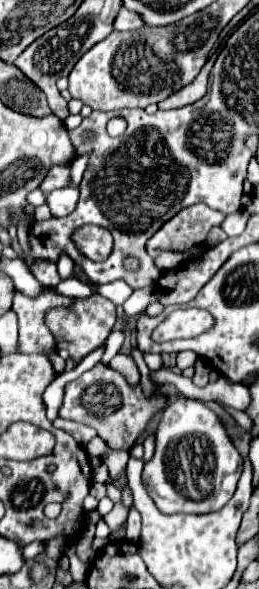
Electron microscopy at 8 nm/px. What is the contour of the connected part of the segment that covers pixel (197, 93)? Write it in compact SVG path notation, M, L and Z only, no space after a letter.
M219 52L212 54L206 61L206 65L202 67L200 75L194 79L194 83L188 83L182 91L176 91L174 95L170 95L168 99L160 101L158 107L160 109L178 109L178 107L184 107L184 105L190 105L198 99L202 99L206 95L206 87L208 87L208 75L210 75L210 69L212 69Z

